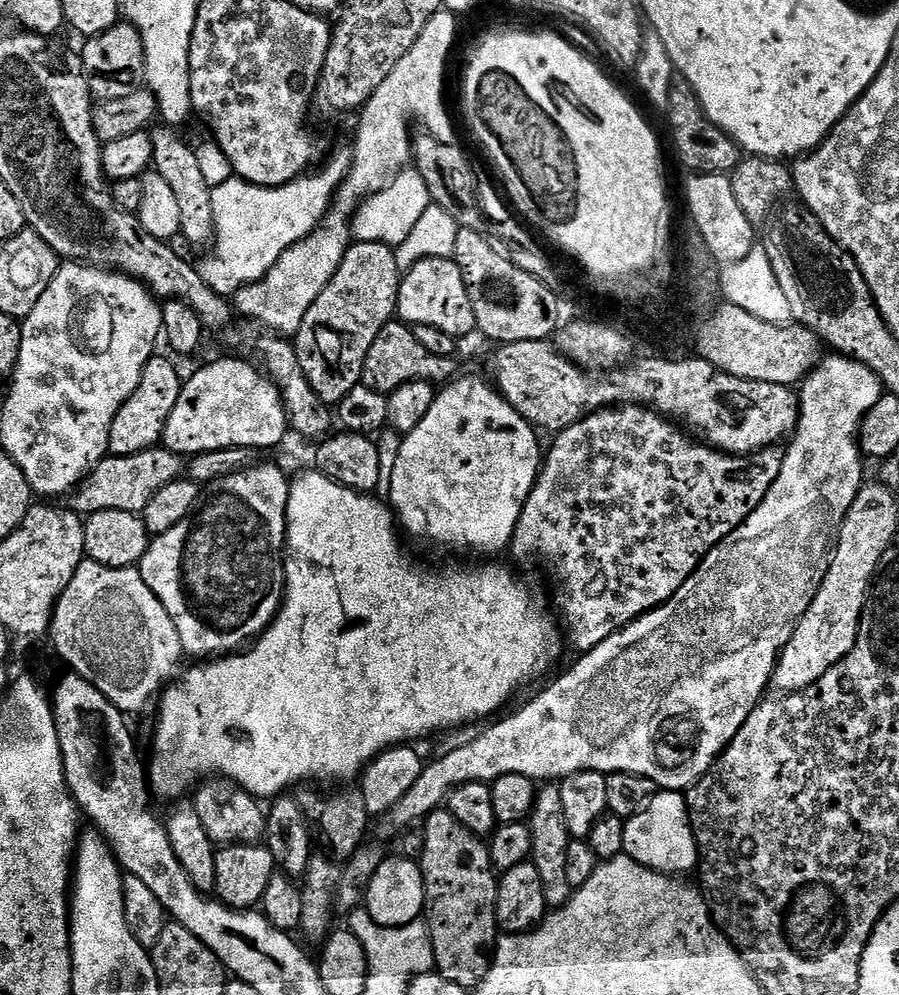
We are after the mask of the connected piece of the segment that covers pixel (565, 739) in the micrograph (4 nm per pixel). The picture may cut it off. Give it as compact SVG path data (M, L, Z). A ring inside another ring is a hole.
M825 355L817 363L816 367L804 377L799 385L800 423L787 445L787 447L789 446L788 453L786 451L783 453L778 478L774 482L774 486L770 486L764 501L722 543L716 544L705 554L691 578L666 603L655 608L653 612L647 612L646 615L640 616L635 622L621 628L620 631L615 632L610 638L606 638L598 646L594 646L589 652L583 653L579 657L581 660L561 680L550 685L537 700L530 701L525 708L518 709L513 716L508 716L505 720L497 719L495 721L497 724L493 728L486 729L477 740L472 740L469 744L464 744L461 748L446 753L441 760L436 760L433 764L431 762L425 763L424 773L418 778L418 782L410 790L406 790L406 794L397 802L391 812L383 817L382 824L384 824L386 831L396 832L399 828L411 829L416 824L415 820L421 819L420 821L423 821L431 816L447 801L451 793L464 784L495 782L504 776L529 776L537 782L560 782L567 777L578 775L579 772L602 772L605 774L628 772L631 776L650 778L660 790L687 790L710 771L713 764L720 759L721 752L738 734L740 727L748 721L752 709L757 707L758 701L765 695L765 693L763 694L764 687L766 689L769 687L772 673L776 671L776 661L780 659L784 645L792 637L793 628L806 614L810 602L816 597L826 578L834 541L845 522L854 498L865 483L863 464L865 461L862 459L858 433L864 417L880 401L882 380L866 365L860 364L850 356L828 355Z

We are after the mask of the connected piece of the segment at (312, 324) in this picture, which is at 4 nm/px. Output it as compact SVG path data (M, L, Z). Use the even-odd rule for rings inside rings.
M375 240L356 242L342 258L334 278L318 294L314 306L306 310L306 318L302 318L302 326L294 337L294 347L298 354L298 363L309 380L310 386L322 403L338 406L350 390L362 383L362 370L366 362L366 354L370 354L370 345L378 338L378 330L386 326L388 321L397 315L396 299L400 293L402 270L396 261L396 253L389 245Z

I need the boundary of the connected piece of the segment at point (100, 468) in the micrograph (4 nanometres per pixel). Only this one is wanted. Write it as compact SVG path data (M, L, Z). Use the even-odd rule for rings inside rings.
M163 446L148 448L145 452L129 456L107 455L88 477L71 493L71 511L77 514L91 514L98 510L122 510L123 512L143 513L146 502L162 490L162 486L170 486L170 482L181 479L186 468L185 461L179 452L172 452Z

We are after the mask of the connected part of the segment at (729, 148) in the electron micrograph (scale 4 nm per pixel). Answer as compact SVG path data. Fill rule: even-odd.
M677 75L672 82L672 88L668 92L668 124L672 127L672 144L676 147L676 156L689 168L692 174L731 174L740 164L742 159L742 149L739 144L729 138L718 125L708 121L708 116L704 113L704 107L700 104L700 99L696 97L696 92L688 84L685 76Z

